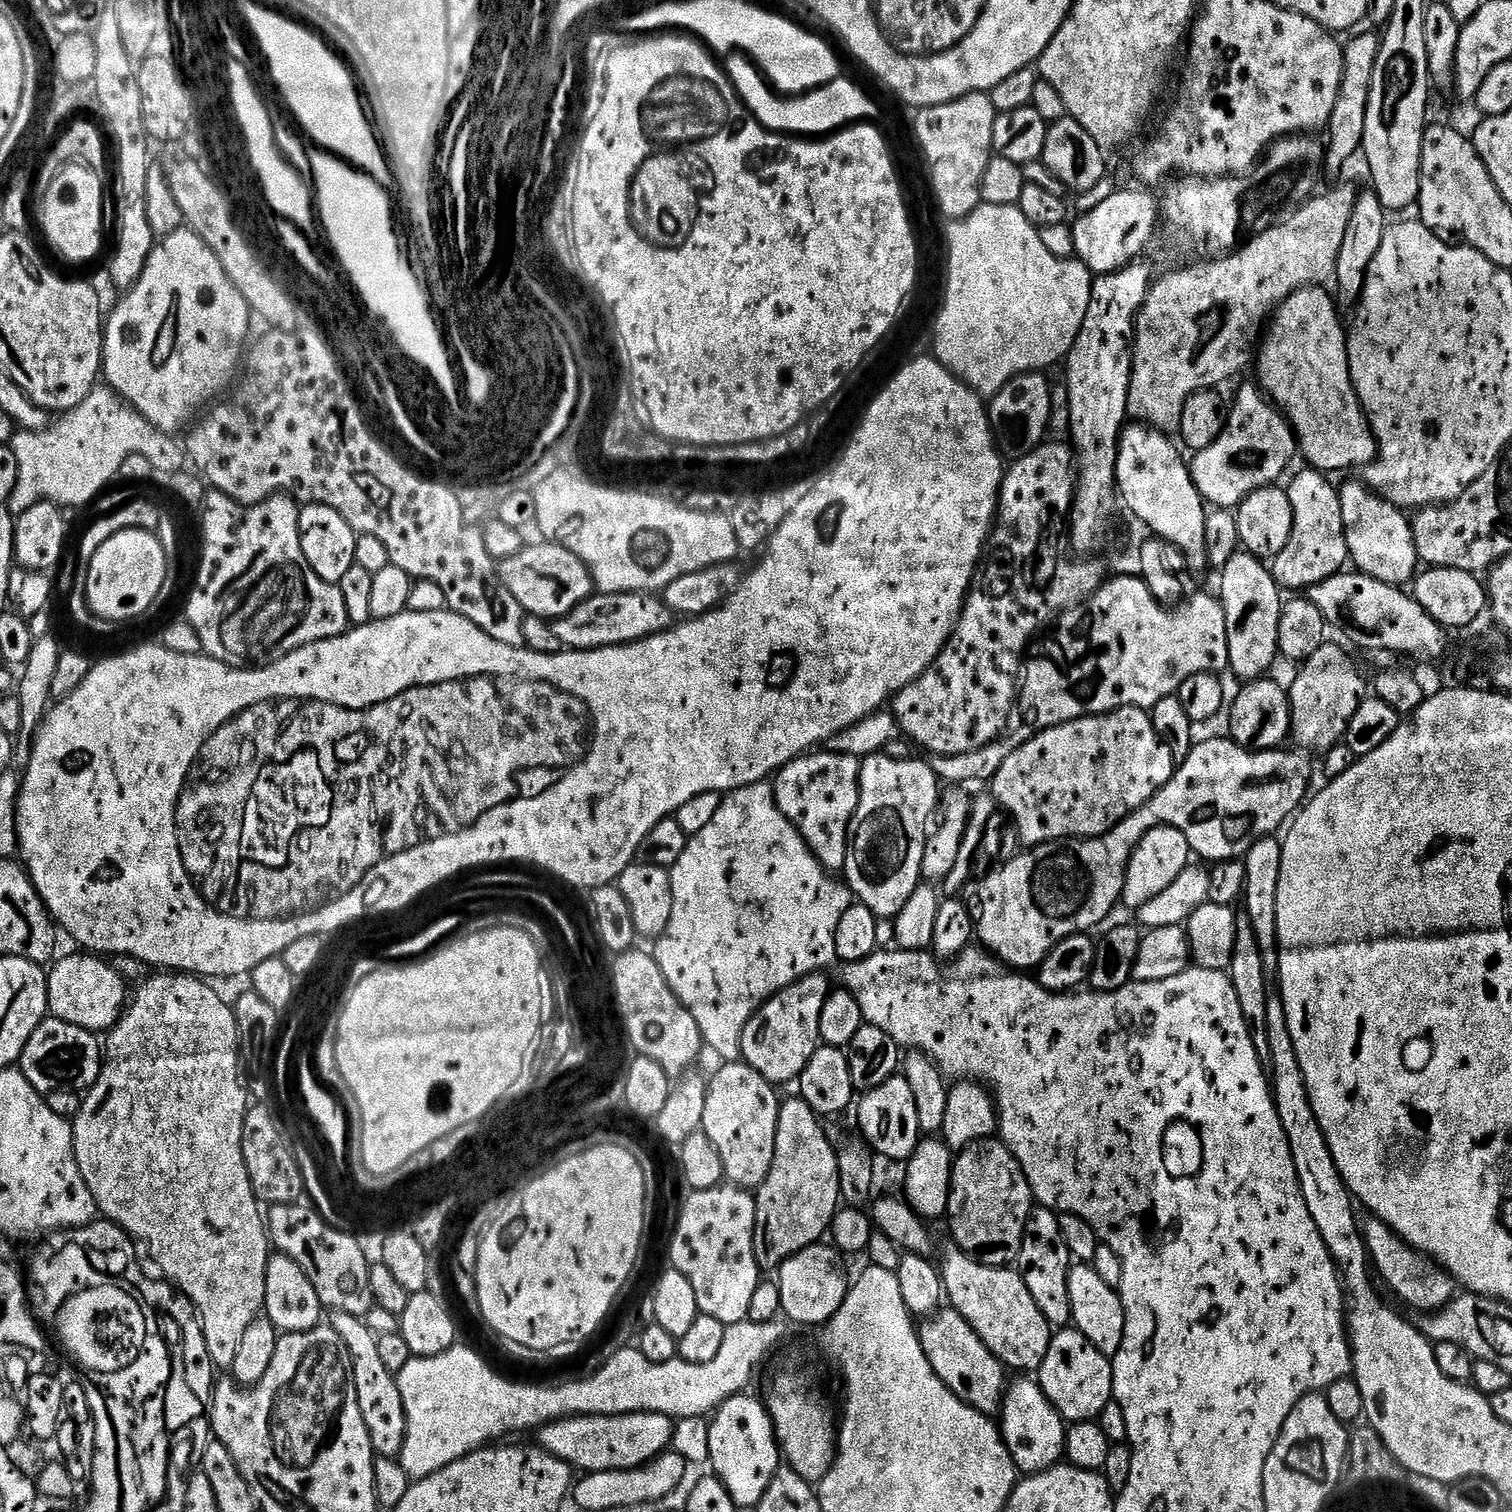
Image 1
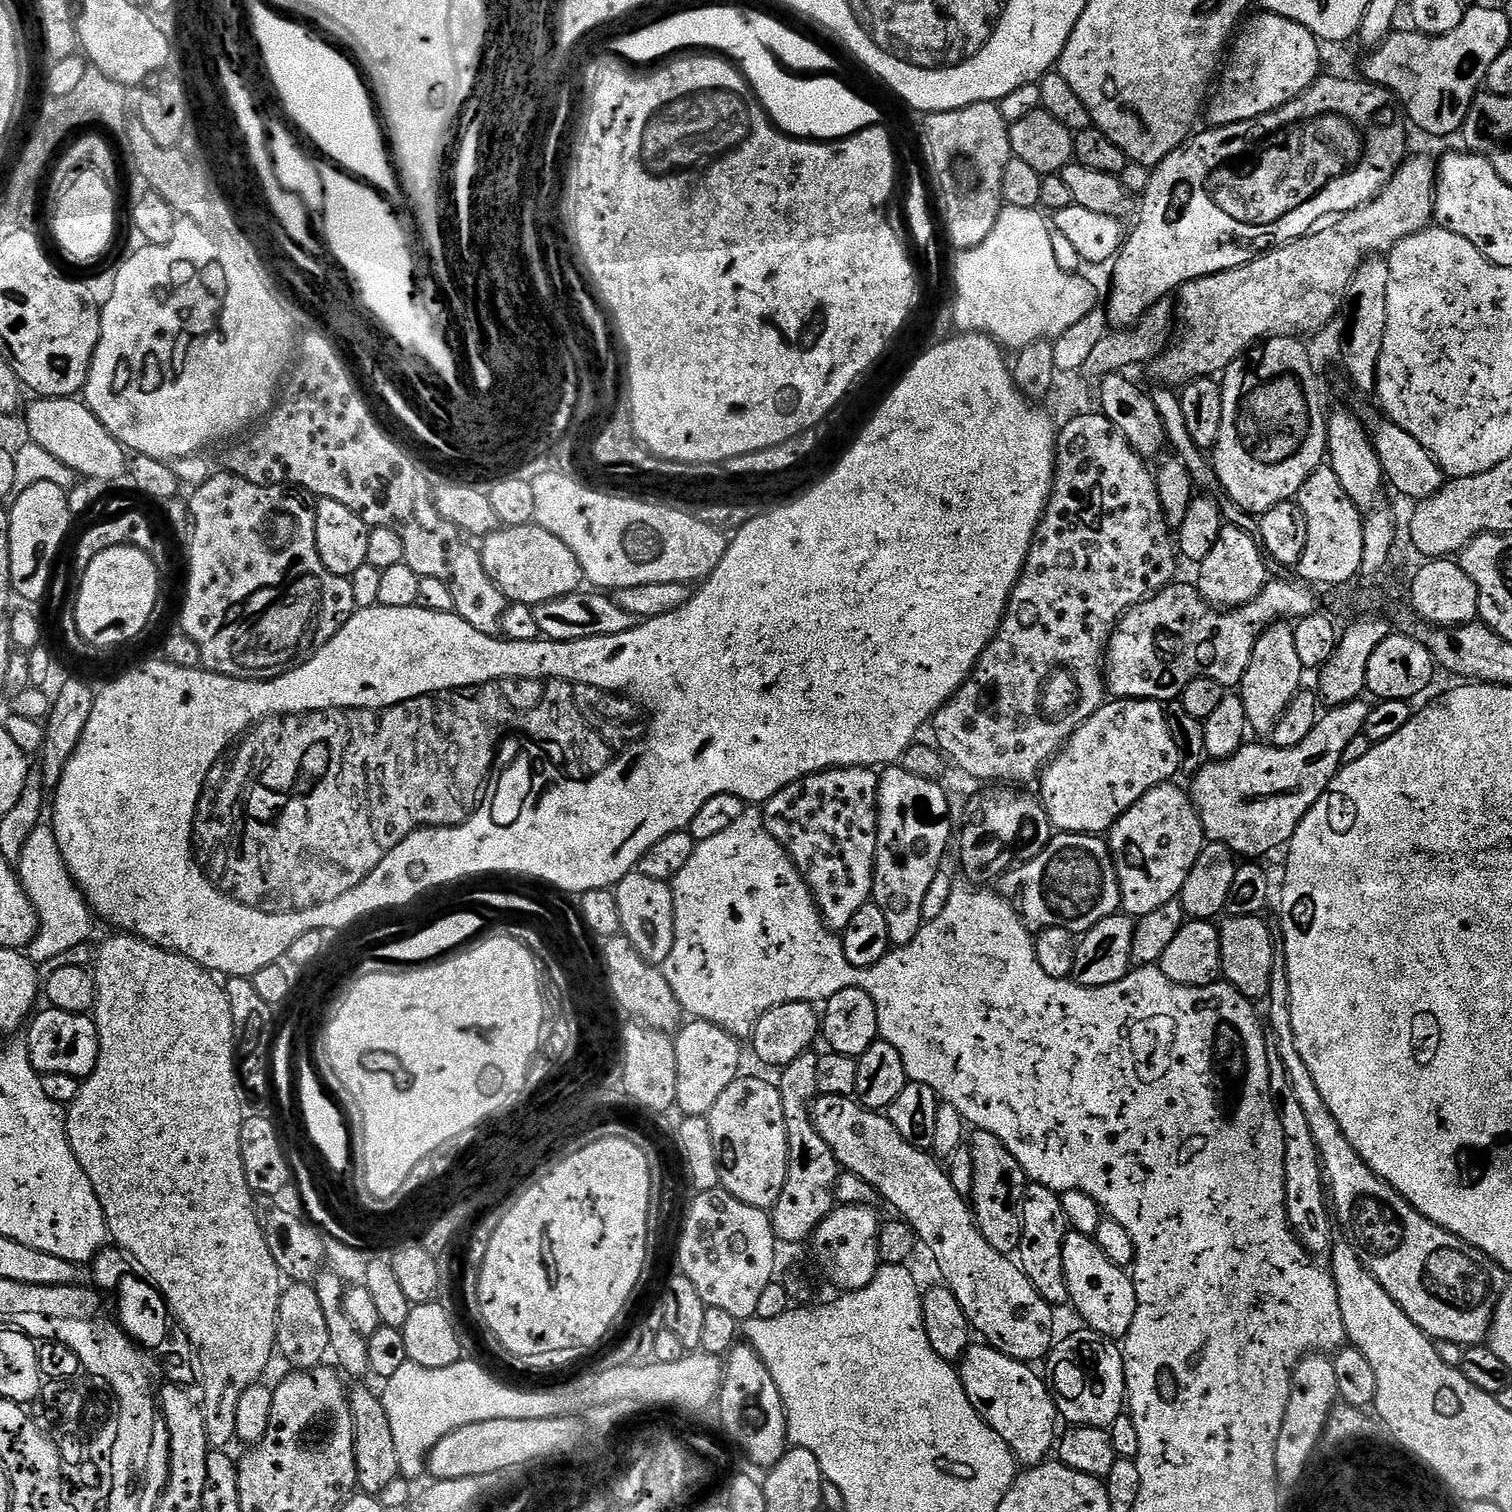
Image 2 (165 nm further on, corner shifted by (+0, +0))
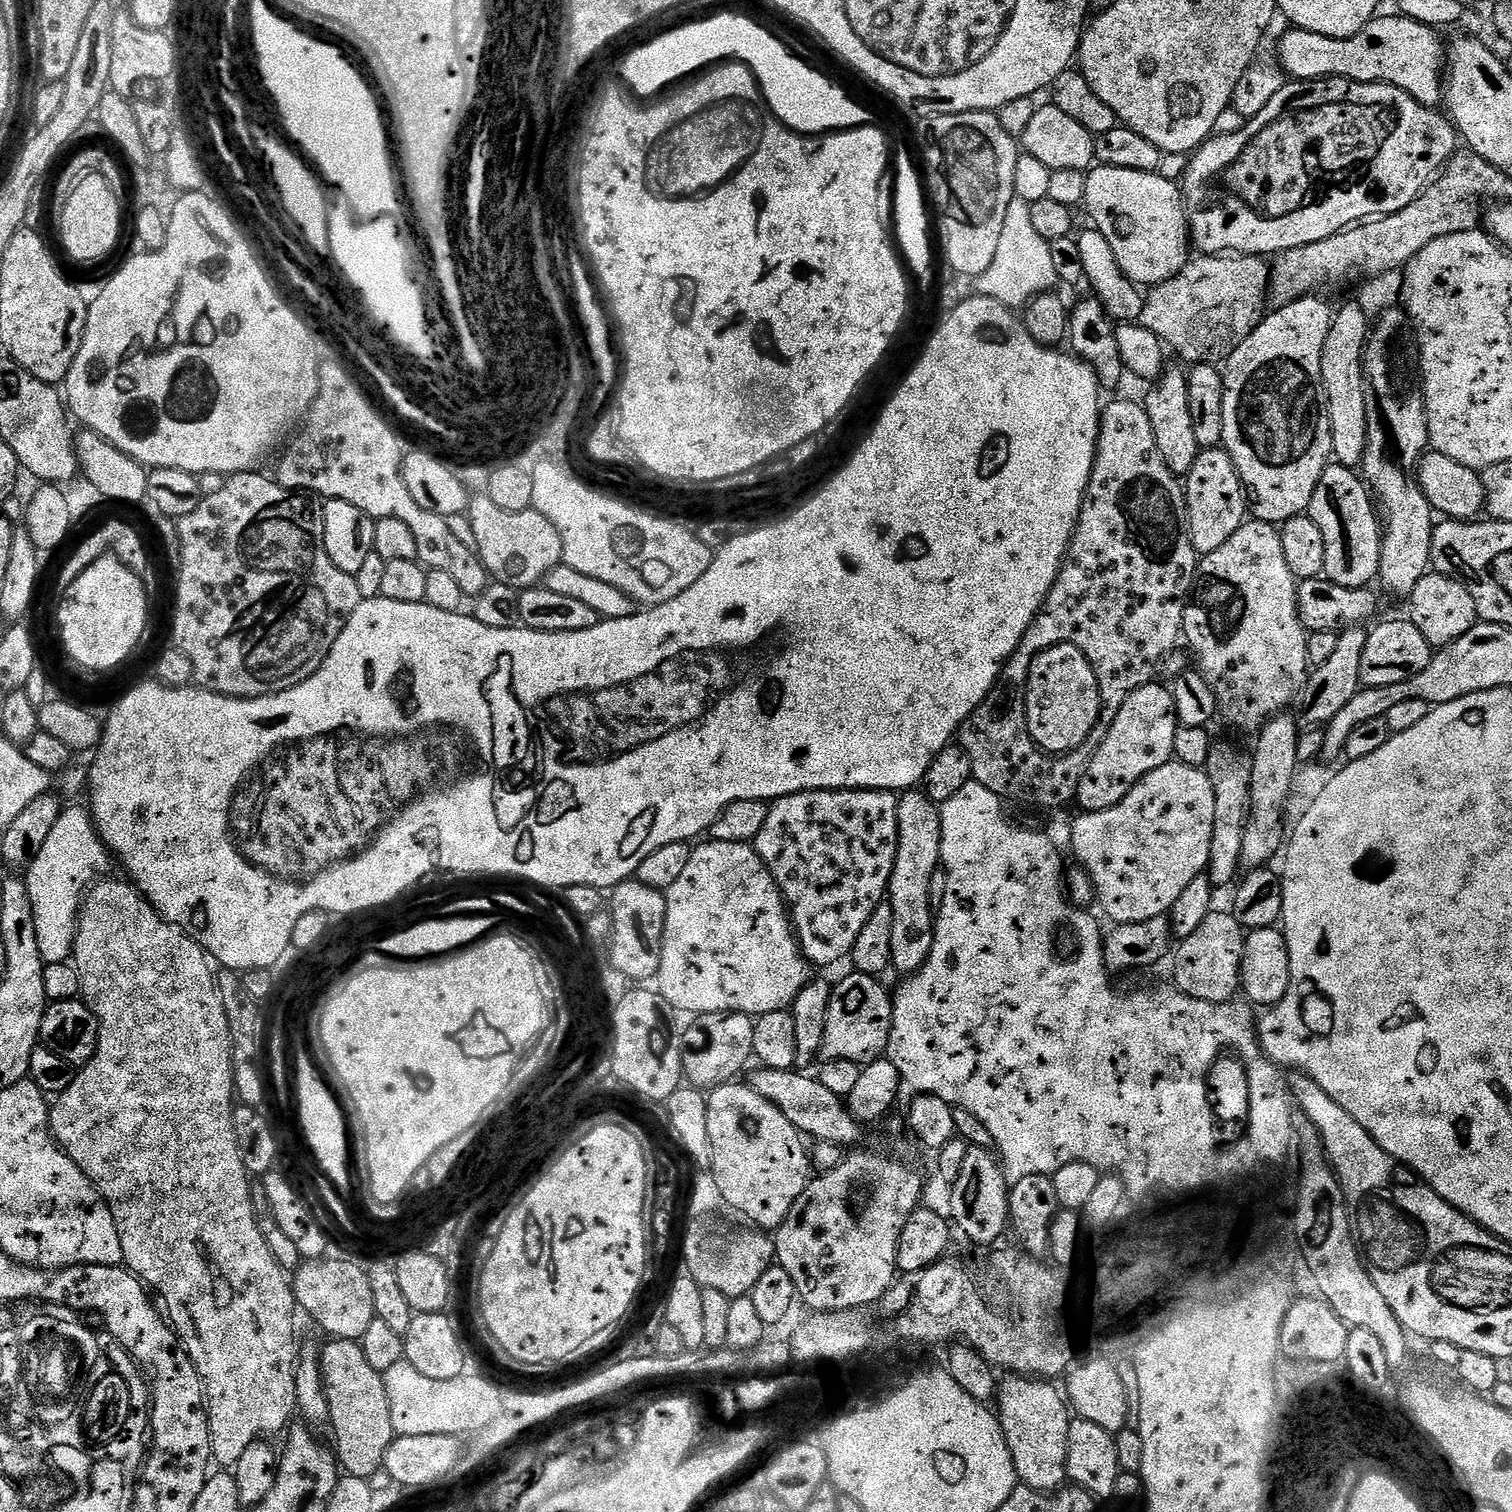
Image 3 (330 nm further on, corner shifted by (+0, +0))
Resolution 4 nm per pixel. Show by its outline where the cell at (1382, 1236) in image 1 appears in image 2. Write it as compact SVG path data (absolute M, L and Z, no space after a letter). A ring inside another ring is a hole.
M1282 954L1276 955L1268 983L1268 1016L1266 1012L1266 1028L1274 1041L1274 1051L1278 1058L1282 1058L1282 1066L1286 1066L1286 1078L1290 1078L1290 1087L1298 1097L1298 1102L1306 1114L1306 1123L1310 1125L1310 1134L1318 1146L1320 1155L1320 1167L1324 1169L1326 1192L1330 1197L1330 1208L1334 1213L1335 1223L1342 1231L1343 1239L1356 1251L1358 1258L1368 1267L1370 1274L1378 1278L1378 1282L1398 1302L1398 1306L1411 1320L1431 1336L1433 1341L1449 1340L1461 1346L1480 1346L1485 1343L1488 1329L1492 1327L1492 1316L1496 1312L1496 1304L1500 1301L1500 1295L1509 1287L1510 1280L1503 1268L1495 1264L1482 1250L1462 1242L1454 1234L1442 1230L1430 1218L1418 1214L1406 1198L1394 1186L1390 1186L1346 1142L1346 1134L1342 1134L1342 1126L1334 1118L1332 1109L1324 1100L1322 1094L1318 1094L1318 1086L1314 1086L1314 1078L1310 1078L1310 1070L1306 1062L1302 1062L1302 1054L1298 1054L1294 1042L1294 1026L1290 1026L1290 986L1288 985L1288 968Z

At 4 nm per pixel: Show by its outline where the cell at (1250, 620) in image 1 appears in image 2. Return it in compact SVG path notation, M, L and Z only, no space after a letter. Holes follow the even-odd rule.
M1274 622L1259 638L1256 639L1254 650L1250 654L1250 664L1246 666L1246 674L1238 686L1238 695L1245 707L1245 718L1247 727L1253 732L1256 731L1257 737L1267 737L1282 718L1286 706L1301 691L1300 679L1306 676L1306 669L1302 666L1302 661L1298 658L1298 650L1294 647L1293 625L1288 622Z

